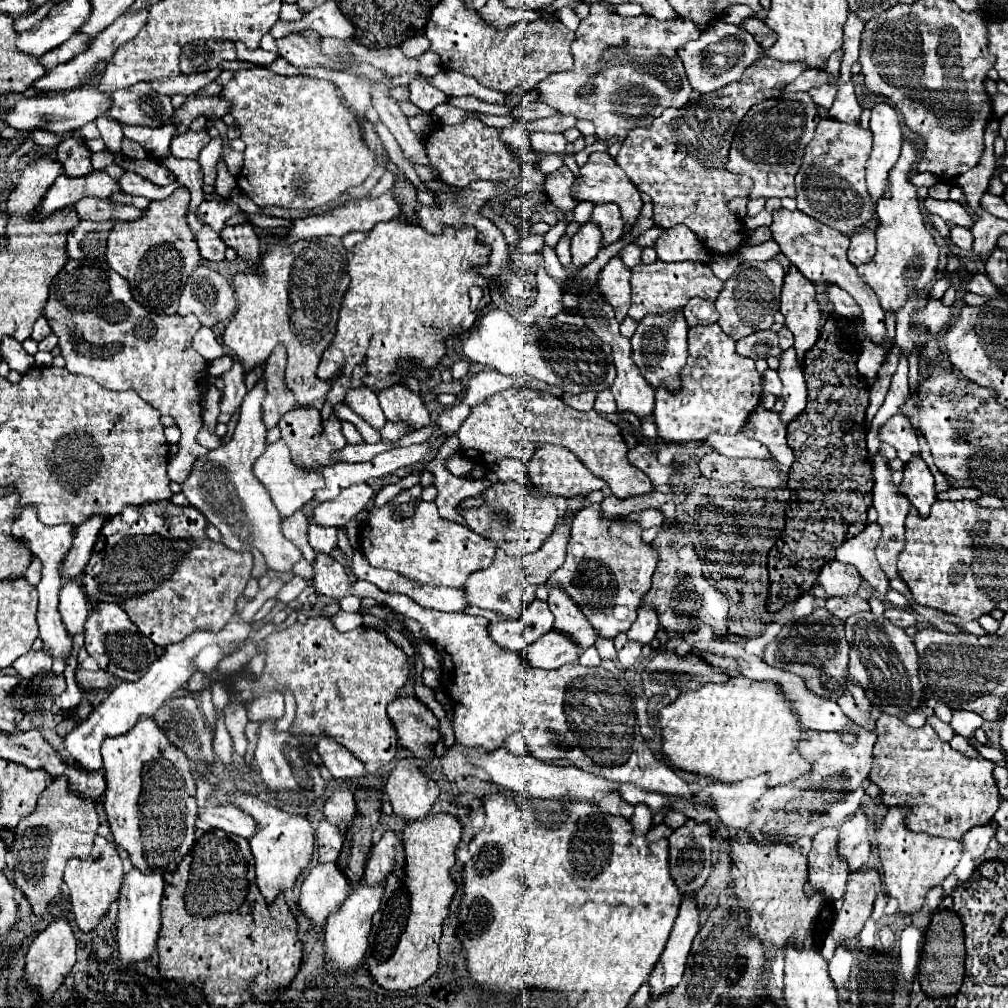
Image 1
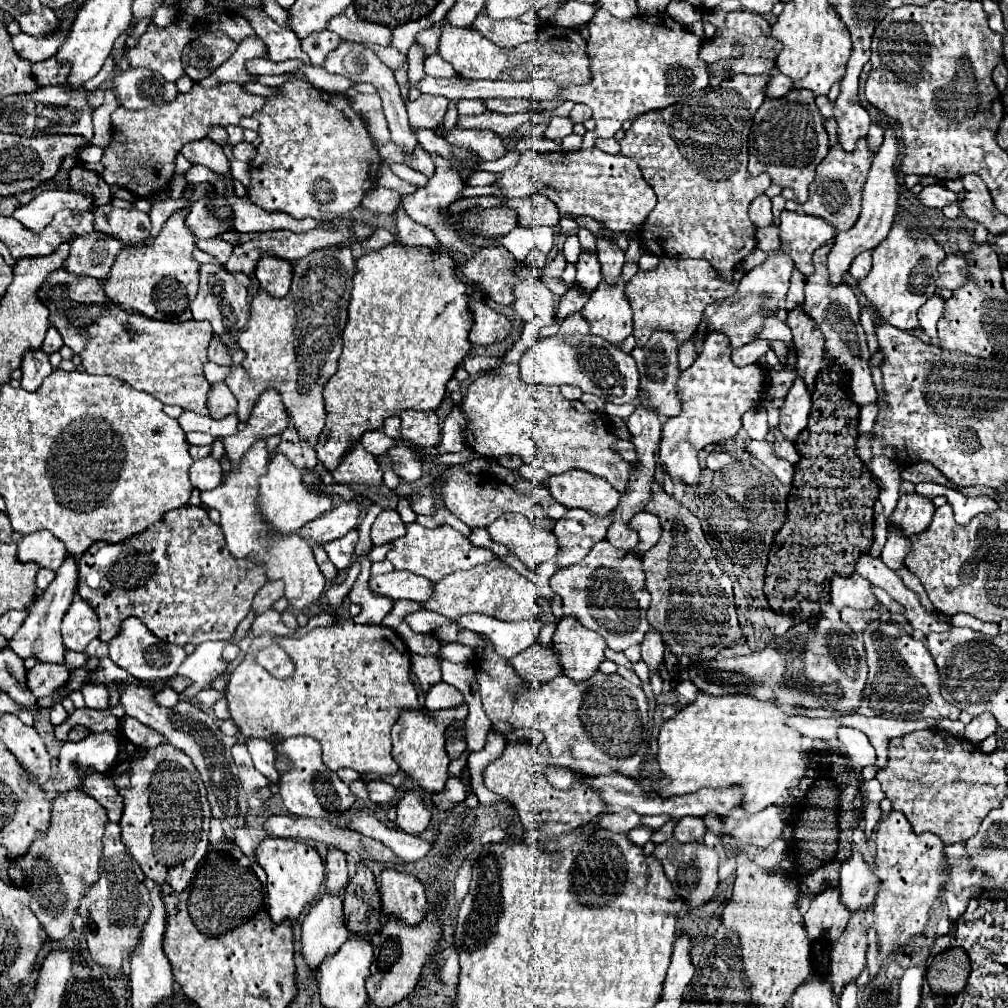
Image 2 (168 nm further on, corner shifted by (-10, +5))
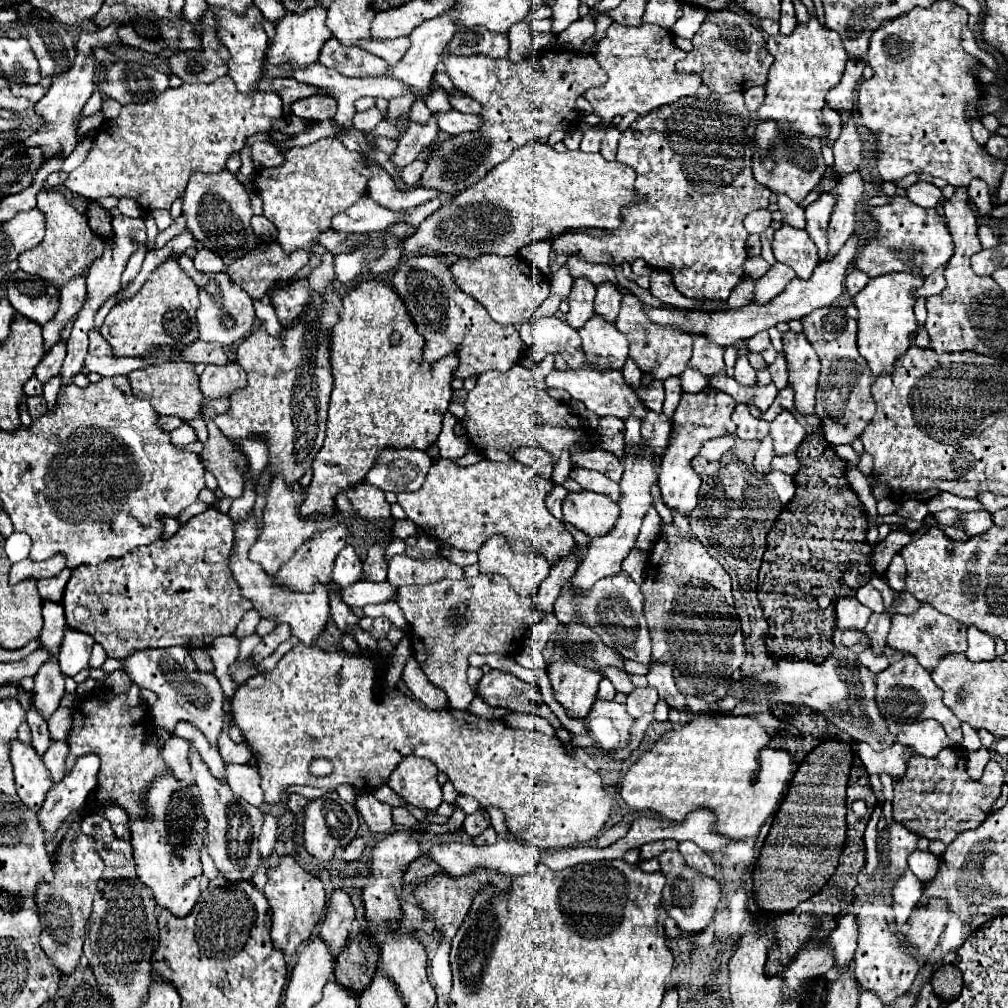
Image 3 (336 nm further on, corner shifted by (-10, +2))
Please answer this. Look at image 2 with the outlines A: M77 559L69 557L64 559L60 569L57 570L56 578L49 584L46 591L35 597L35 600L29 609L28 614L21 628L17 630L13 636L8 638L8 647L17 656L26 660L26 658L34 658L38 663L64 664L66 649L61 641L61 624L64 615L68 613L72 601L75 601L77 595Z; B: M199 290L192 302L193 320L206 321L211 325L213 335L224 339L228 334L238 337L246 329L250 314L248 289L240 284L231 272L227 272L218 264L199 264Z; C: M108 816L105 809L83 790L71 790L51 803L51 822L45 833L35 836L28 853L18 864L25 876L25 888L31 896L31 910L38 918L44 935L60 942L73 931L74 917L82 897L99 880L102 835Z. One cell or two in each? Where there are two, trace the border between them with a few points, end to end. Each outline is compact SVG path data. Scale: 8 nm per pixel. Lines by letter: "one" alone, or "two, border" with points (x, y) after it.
A: one
B: one
C: one

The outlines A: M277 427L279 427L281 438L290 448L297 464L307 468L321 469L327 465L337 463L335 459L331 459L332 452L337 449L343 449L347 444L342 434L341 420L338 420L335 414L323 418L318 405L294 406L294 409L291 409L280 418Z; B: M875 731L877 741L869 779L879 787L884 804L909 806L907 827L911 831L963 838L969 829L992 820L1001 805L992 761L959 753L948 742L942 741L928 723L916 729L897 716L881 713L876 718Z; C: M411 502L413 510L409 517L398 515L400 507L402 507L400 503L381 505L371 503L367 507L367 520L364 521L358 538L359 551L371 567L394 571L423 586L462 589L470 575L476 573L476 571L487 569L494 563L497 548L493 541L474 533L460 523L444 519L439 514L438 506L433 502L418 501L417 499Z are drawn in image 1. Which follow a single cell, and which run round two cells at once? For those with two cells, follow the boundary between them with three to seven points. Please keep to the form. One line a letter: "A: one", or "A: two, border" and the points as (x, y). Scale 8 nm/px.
A: one
B: one
C: one

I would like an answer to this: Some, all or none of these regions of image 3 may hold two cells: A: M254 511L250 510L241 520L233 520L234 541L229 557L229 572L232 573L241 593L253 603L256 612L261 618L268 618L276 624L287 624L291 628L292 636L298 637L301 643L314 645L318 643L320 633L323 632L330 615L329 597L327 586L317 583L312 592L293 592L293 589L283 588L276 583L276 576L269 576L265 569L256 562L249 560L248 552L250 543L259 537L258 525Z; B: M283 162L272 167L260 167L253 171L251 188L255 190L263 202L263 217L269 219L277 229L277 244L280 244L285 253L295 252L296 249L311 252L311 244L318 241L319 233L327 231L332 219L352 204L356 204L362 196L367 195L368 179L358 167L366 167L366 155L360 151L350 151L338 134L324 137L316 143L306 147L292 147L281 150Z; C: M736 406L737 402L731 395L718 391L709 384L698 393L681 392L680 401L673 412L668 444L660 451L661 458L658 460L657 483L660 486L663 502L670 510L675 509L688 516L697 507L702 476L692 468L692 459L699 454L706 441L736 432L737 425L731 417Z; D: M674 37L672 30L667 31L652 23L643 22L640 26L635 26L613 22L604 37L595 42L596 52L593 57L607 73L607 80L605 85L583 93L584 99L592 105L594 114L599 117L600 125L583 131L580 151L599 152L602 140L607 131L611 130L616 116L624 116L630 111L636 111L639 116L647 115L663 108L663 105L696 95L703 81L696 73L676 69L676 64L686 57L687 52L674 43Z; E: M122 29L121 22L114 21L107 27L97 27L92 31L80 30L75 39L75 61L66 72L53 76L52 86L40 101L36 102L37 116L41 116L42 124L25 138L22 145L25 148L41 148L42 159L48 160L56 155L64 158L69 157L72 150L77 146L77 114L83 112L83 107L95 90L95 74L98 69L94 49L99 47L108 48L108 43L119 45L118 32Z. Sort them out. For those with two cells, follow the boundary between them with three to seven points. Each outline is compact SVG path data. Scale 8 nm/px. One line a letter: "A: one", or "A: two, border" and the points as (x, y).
A: one
B: one
C: one
D: one
E: one

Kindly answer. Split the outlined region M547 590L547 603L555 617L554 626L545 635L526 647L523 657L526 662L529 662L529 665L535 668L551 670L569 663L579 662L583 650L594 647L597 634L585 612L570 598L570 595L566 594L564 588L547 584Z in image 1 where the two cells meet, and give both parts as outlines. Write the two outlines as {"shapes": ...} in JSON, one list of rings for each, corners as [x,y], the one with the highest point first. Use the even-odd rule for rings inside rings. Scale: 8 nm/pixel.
{"shapes":[[[[547,584],[547,590],[547,603],[555,617],[553,628],[569,633],[583,650],[594,647],[597,634],[582,608],[566,594],[564,588]]],[[[551,628],[545,635],[526,647],[523,657],[529,665],[546,670],[579,662],[583,649],[567,632]]]]}

